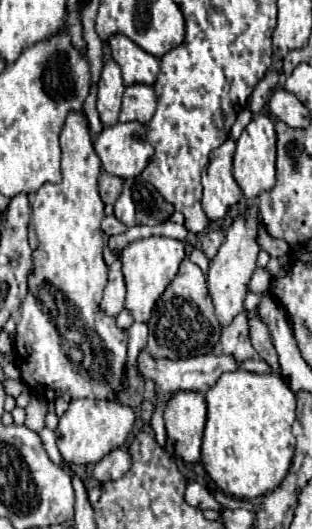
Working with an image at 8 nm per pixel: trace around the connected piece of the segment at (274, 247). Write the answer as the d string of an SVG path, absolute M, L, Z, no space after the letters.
M259 222L259 232L257 232L257 244L261 246L261 250L269 252L269 256L285 256L289 254L289 244L285 240L279 238L271 238L265 230L265 224Z

